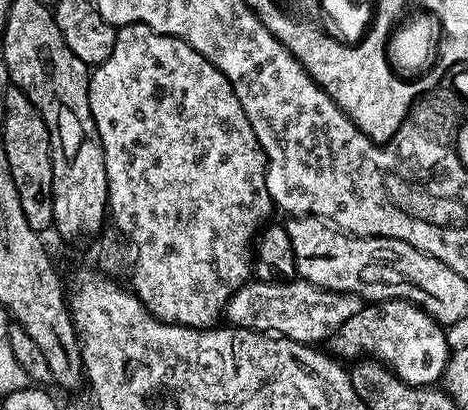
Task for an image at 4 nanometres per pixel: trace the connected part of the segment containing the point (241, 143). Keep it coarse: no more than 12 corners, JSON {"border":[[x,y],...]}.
{"border":[[135,23],[90,75],[108,213],[219,324],[271,220],[232,83]]}

